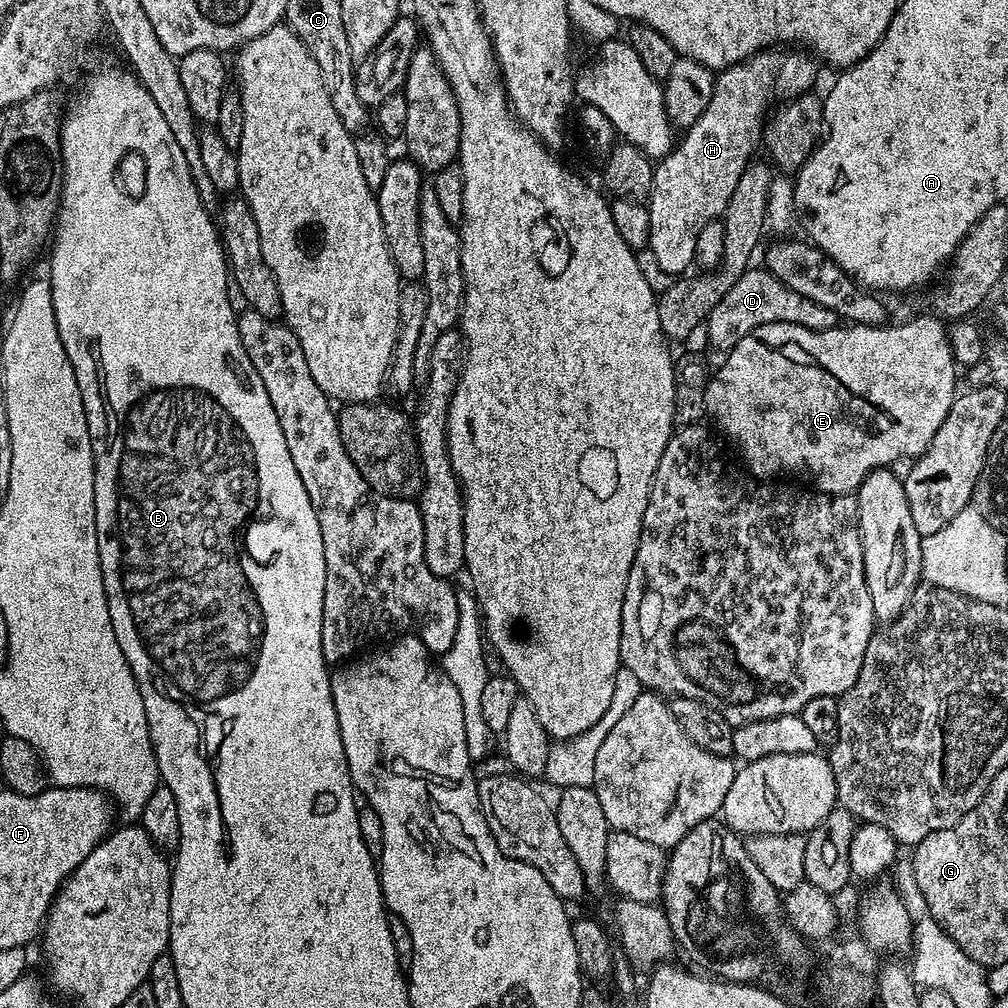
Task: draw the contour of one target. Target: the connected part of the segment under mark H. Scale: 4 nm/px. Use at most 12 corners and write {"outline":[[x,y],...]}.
{"outline":[[788,46],[716,76],[653,167],[648,248],[672,278],[723,217],[768,104],[813,91]]}

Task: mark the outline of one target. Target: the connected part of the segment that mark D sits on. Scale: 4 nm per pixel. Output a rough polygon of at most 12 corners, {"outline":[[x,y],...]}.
{"outline":[[752,266],[712,306],[708,340],[727,350],[774,322],[837,327],[810,302]]}

